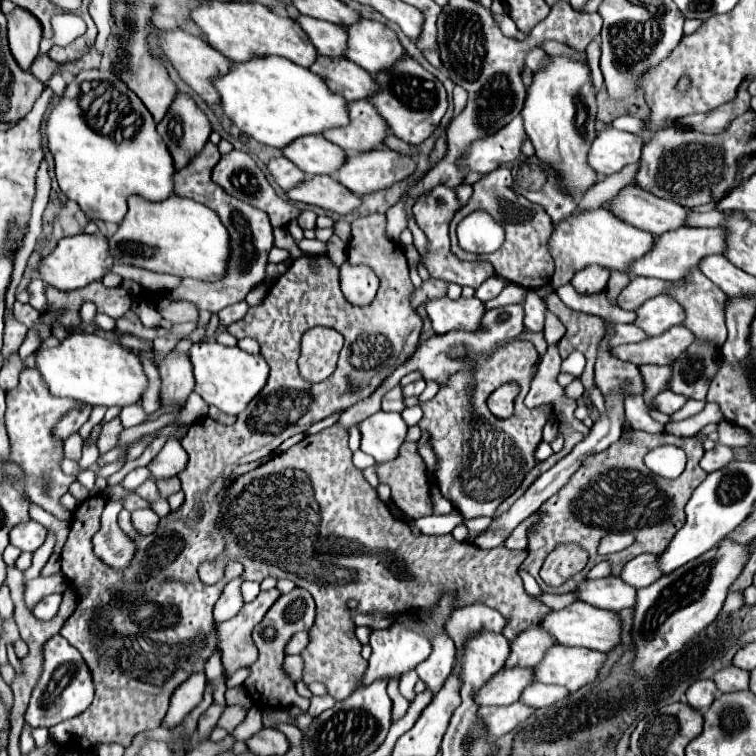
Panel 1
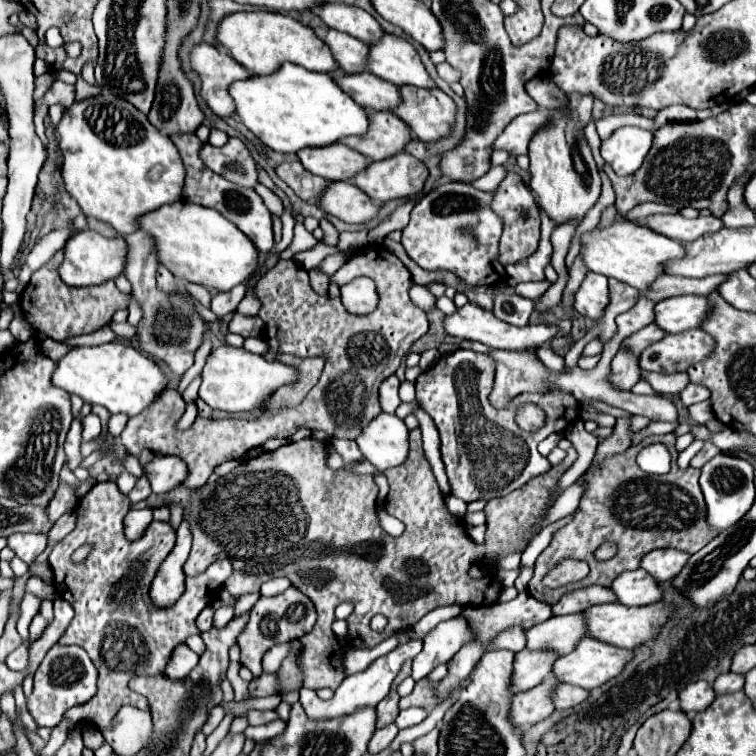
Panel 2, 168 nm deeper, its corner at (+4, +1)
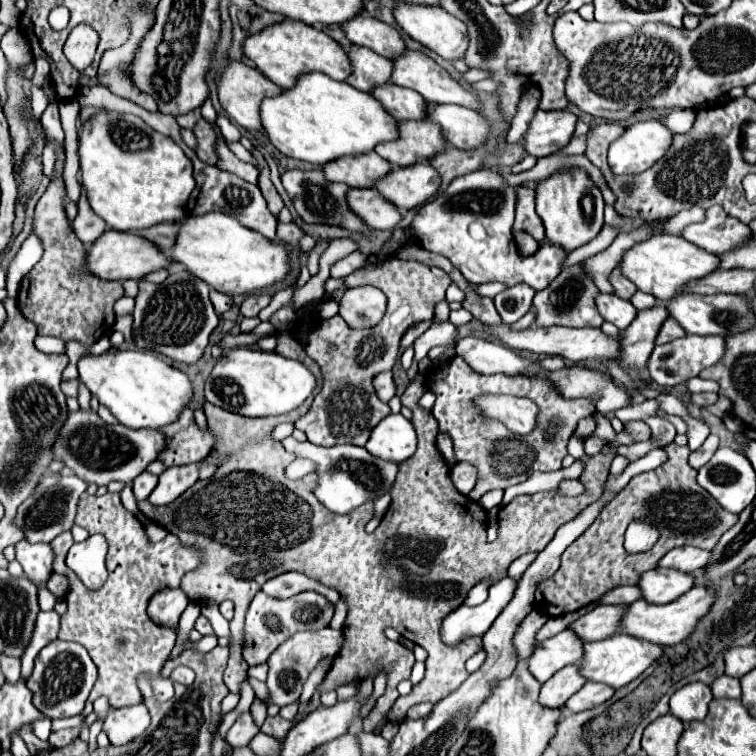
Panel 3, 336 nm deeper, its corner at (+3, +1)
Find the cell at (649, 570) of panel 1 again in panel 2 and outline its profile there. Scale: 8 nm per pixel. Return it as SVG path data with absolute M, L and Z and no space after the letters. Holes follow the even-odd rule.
M673 548L653 550L641 558L641 568L647 570L651 576L655 576L655 580L661 584L675 578L679 570L683 570L687 558L689 558L687 552L677 552Z

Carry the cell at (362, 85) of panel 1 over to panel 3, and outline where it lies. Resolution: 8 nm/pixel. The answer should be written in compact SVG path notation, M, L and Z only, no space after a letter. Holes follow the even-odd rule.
M384 84L372 90L372 94L382 102L382 106L394 116L398 116L398 122L406 120L426 120L428 116L428 104L422 100L422 96L414 90L396 86L396 84Z

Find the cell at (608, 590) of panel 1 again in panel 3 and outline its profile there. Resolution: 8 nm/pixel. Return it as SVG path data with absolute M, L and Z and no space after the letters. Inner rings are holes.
M654 568L640 578L642 598L652 604L668 604L680 598L696 584L696 578L676 568Z

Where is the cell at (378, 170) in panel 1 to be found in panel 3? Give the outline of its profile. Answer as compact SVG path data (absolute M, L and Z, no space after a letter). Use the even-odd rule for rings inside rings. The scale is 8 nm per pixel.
M414 164L412 168L392 170L386 180L376 184L376 190L386 198L392 200L402 212L412 210L428 202L440 188L438 172L428 164Z

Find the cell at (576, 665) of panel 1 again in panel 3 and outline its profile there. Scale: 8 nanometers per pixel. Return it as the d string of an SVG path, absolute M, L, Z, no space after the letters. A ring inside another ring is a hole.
M624 632L610 636L606 640L600 640L600 642L586 642L584 650L586 652L584 652L584 658L580 662L582 676L586 676L588 680L612 684L612 688L622 688L622 686L630 684L648 666L658 662L662 656L662 646L652 644L648 640L642 640L642 638L636 638L636 636L630 636L630 634L624 634Z

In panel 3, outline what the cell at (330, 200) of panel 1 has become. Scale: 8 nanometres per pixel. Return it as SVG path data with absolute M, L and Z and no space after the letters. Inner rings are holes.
M350 188L348 190L350 208L376 230L394 230L402 220L400 210L380 196L374 188Z

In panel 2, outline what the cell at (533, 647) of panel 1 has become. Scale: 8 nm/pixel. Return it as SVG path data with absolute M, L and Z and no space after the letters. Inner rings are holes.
M553 616L527 630L527 650L551 650L563 656L571 652L583 636L583 616Z

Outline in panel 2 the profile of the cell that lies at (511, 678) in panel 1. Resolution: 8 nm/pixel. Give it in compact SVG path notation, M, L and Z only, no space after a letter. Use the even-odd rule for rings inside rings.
M521 650L515 654L511 692L519 694L535 688L551 674L551 664L557 660L553 652L527 652Z

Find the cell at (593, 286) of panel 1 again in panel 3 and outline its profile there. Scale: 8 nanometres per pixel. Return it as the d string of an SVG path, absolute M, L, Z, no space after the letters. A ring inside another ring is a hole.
M598 294L596 306L598 306L600 316L604 320L616 324L620 330L628 328L628 324L632 324L632 320L636 318L636 312L638 312L636 308L632 310L632 304L628 300L622 300L616 294Z

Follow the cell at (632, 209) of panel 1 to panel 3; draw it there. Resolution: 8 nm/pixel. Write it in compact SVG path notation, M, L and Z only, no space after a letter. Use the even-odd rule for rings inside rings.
M712 206L706 210L706 220L690 224L682 238L696 242L700 248L722 256L732 248L746 246L752 240L752 230L740 220L728 216L720 206Z

